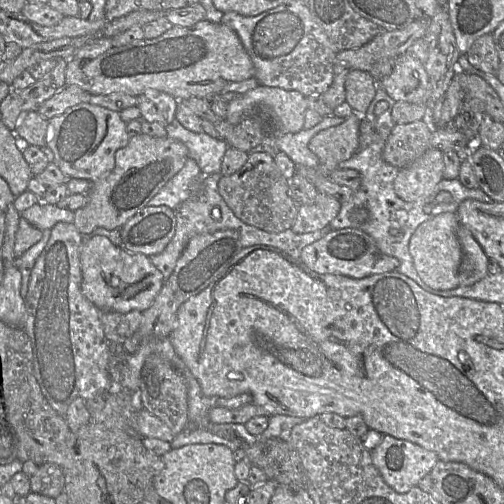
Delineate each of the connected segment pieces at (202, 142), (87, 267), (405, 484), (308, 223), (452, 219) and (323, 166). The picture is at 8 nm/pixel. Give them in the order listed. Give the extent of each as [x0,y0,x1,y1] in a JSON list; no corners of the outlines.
[[165,119,229,174],[80,235,165,313],[370,435,439,493],[292,193,341,234],[409,212,462,290],[309,113,361,176]]

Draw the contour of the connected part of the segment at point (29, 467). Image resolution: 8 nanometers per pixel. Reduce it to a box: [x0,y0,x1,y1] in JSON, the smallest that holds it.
[23,460,65,499]

